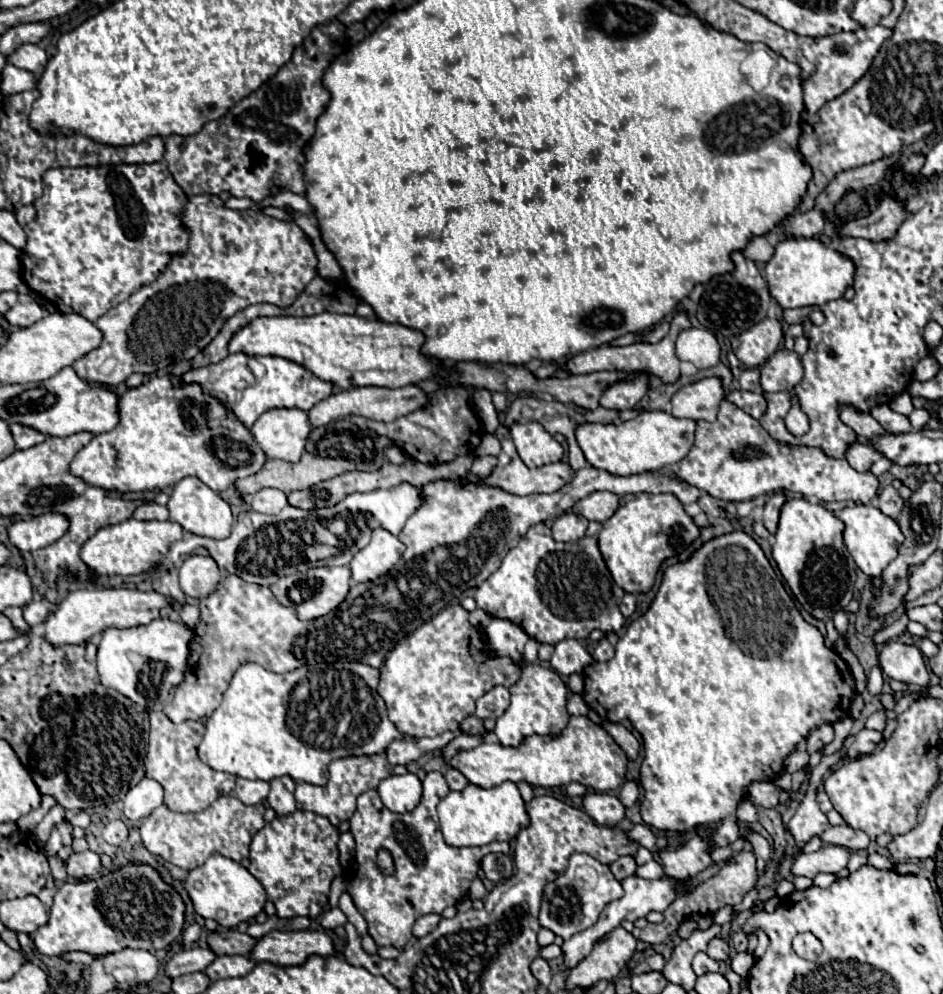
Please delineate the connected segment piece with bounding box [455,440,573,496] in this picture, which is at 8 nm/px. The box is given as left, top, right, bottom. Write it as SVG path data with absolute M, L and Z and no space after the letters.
M503 440L505 442L505 448L501 450L499 454L499 462L495 466L495 470L481 478L481 476L475 476L475 474L467 474L465 478L455 478L457 484L483 484L483 486L493 486L493 488L501 488L509 494L515 494L515 496L527 496L527 494L539 494L539 492L555 492L559 490L563 484L567 484L571 478L573 478L573 470L569 468L569 464L565 462L557 462L557 464L547 464L547 466L541 466L541 468L527 468L521 458L517 456L517 450L515 450L515 444L513 440Z

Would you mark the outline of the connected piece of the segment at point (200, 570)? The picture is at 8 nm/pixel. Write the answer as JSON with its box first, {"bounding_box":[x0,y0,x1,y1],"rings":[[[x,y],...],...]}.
{"bounding_box":[179,556,221,598],"rings":[[[191,556],[179,570],[181,590],[191,598],[209,596],[221,580],[221,572],[213,558]]]}

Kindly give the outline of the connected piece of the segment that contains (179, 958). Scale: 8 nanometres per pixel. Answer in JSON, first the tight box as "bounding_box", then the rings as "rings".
{"bounding_box":[165,948,217,978],"rings":[[[189,948],[189,950],[175,954],[167,962],[165,974],[169,978],[177,978],[177,976],[183,976],[183,974],[199,972],[199,970],[205,970],[215,958],[217,958],[217,954],[209,948]]]}

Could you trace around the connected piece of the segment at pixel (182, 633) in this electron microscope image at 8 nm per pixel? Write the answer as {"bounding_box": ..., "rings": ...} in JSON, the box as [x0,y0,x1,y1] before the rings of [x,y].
{"bounding_box":[97,618,193,712],"rings":[[[159,618],[147,626],[127,630],[107,628],[97,646],[97,672],[101,684],[115,688],[149,712],[163,710],[169,704],[169,692],[183,680],[191,636],[193,632],[187,630],[185,624],[171,622],[169,618]]]}

